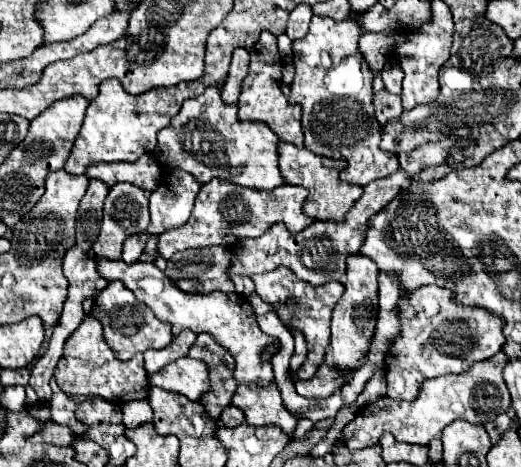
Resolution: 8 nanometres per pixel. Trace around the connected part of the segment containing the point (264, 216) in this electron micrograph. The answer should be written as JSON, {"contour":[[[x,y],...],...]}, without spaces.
{"contour":[[[213,178],[211,182],[201,186],[195,198],[195,208],[191,218],[183,226],[165,230],[159,236],[159,254],[163,258],[171,258],[175,252],[181,252],[181,250],[223,244],[229,236],[257,238],[277,222],[283,222],[291,234],[297,234],[315,222],[315,218],[303,214],[301,204],[307,198],[303,192],[307,194],[305,188],[293,186],[293,184],[283,184],[273,190],[249,190],[233,182]]]}

